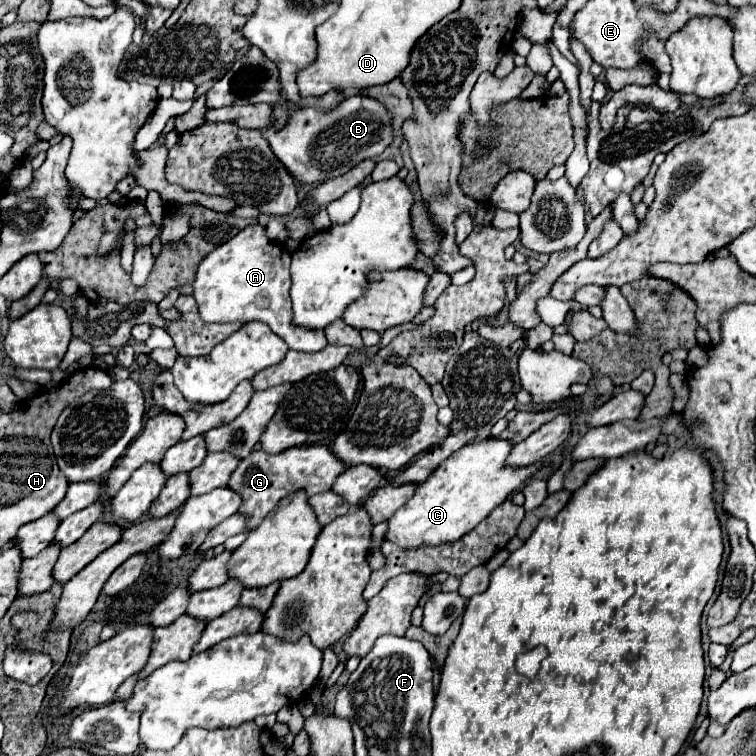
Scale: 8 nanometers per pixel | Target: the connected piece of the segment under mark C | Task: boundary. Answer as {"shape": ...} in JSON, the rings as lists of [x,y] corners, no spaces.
{"shape":[[[500,438],[480,440],[454,452],[448,460],[436,468],[436,472],[422,484],[418,484],[414,496],[402,506],[388,526],[388,540],[396,540],[402,548],[416,548],[420,544],[444,544],[462,538],[474,530],[496,506],[500,506],[522,482],[532,478],[540,468],[542,460],[528,468],[508,468],[506,460],[512,454],[514,444]]]}

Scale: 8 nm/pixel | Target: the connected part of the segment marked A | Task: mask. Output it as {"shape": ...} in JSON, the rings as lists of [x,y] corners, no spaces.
{"shape":[[[250,224],[248,228],[240,230],[234,238],[212,250],[196,268],[196,276],[192,280],[192,296],[198,302],[198,312],[204,322],[250,322],[258,320],[268,324],[280,338],[288,342],[292,350],[300,352],[316,352],[326,346],[324,332],[308,332],[308,328],[296,328],[292,324],[292,302],[288,300],[290,288],[290,252],[282,248],[282,244],[268,240],[264,226]]]}

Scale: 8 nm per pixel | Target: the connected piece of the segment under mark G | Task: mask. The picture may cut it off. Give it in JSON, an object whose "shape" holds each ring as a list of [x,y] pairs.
{"shape":[[[324,444],[294,446],[280,454],[268,454],[262,448],[258,448],[238,464],[238,468],[232,472],[228,486],[244,498],[240,512],[248,516],[248,526],[252,530],[266,518],[266,514],[286,494],[300,490],[300,488],[304,488],[310,496],[330,490],[336,476],[340,476],[340,472],[344,472],[344,470],[346,470],[344,464],[340,464],[340,460],[336,460],[336,454]]]}

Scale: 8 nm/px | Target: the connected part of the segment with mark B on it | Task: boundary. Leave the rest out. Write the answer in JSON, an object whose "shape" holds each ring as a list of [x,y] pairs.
{"shape":[[[360,94],[348,96],[332,112],[316,112],[314,108],[292,108],[282,128],[276,128],[276,124],[272,122],[262,130],[262,134],[270,142],[272,152],[292,172],[292,176],[298,182],[306,184],[324,182],[340,176],[342,172],[348,172],[356,162],[380,154],[386,146],[390,146],[394,138],[386,108],[378,100]]]}

